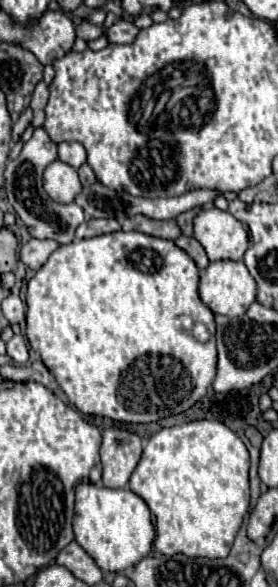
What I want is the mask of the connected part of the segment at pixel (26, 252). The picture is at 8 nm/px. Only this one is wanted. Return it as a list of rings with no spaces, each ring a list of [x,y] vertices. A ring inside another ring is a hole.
[[[28,240],[22,248],[20,248],[20,262],[30,268],[30,270],[40,270],[44,260],[48,260],[48,256],[58,248],[58,244],[52,244],[52,240]]]

